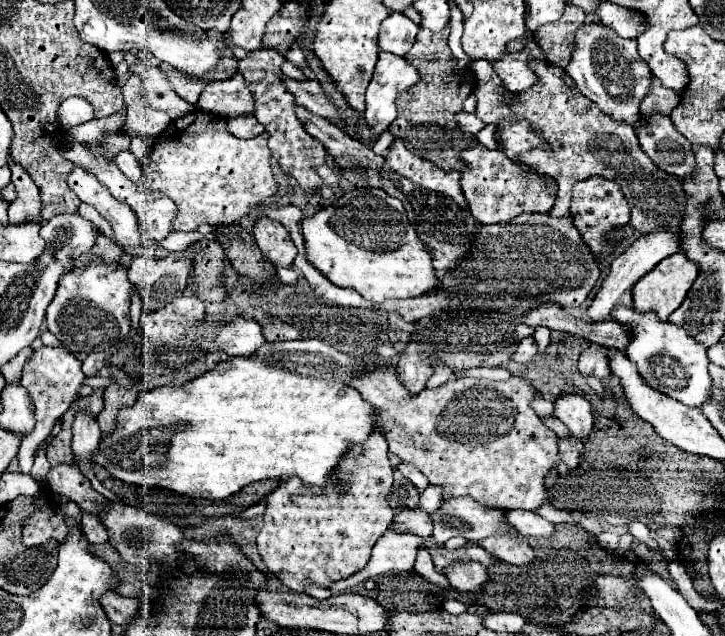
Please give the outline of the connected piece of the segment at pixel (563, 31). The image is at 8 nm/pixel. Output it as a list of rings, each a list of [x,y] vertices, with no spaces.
[[[568,4],[558,22],[544,24],[534,32],[534,38],[544,48],[546,60],[550,64],[566,68],[574,50],[574,36],[582,24],[586,24],[586,14],[580,8]]]

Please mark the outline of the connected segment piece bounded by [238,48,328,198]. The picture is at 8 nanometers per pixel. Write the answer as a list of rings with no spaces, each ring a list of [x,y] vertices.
[[[258,48],[254,52],[248,52],[248,56],[244,60],[240,60],[238,68],[240,74],[250,82],[250,92],[256,98],[256,110],[254,116],[260,124],[266,126],[266,132],[270,134],[268,138],[268,146],[272,150],[272,154],[278,158],[280,168],[292,176],[298,186],[304,190],[306,198],[312,198],[318,188],[322,186],[322,178],[318,176],[318,166],[326,162],[328,152],[322,146],[322,142],[318,142],[314,136],[310,136],[304,130],[304,124],[298,120],[296,116],[296,100],[294,96],[286,90],[286,82],[284,82],[284,74],[282,74],[282,64],[286,62],[286,58],[282,54],[278,54],[276,48]]]

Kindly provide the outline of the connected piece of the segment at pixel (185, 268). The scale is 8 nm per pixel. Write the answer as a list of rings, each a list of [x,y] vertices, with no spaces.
[[[190,246],[184,252],[168,254],[168,258],[138,256],[138,258],[132,260],[132,264],[130,264],[130,282],[134,286],[138,286],[140,298],[144,302],[144,310],[154,312],[154,310],[162,308],[162,304],[168,304],[170,300],[182,296],[182,292],[186,288],[186,278],[194,270],[194,250],[196,250],[196,246]]]

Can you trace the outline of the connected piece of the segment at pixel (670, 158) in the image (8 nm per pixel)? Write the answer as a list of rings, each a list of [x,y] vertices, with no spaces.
[[[654,114],[638,128],[638,140],[642,150],[660,170],[678,178],[694,174],[696,164],[692,144],[674,128],[668,116]]]

